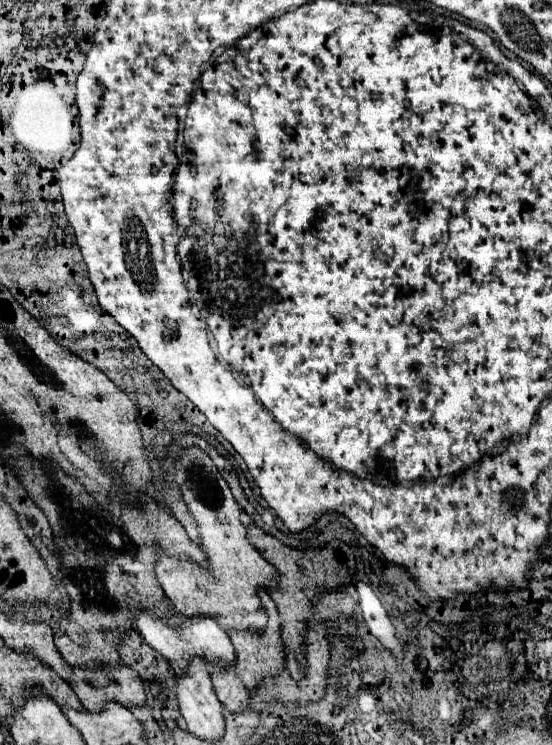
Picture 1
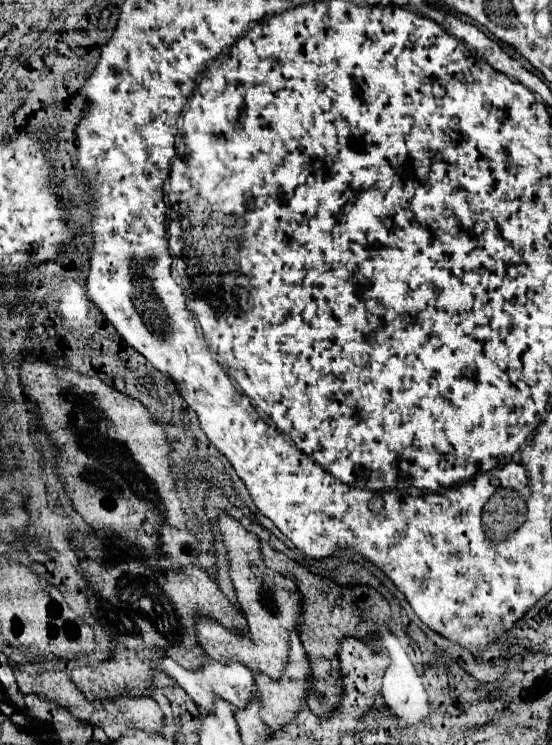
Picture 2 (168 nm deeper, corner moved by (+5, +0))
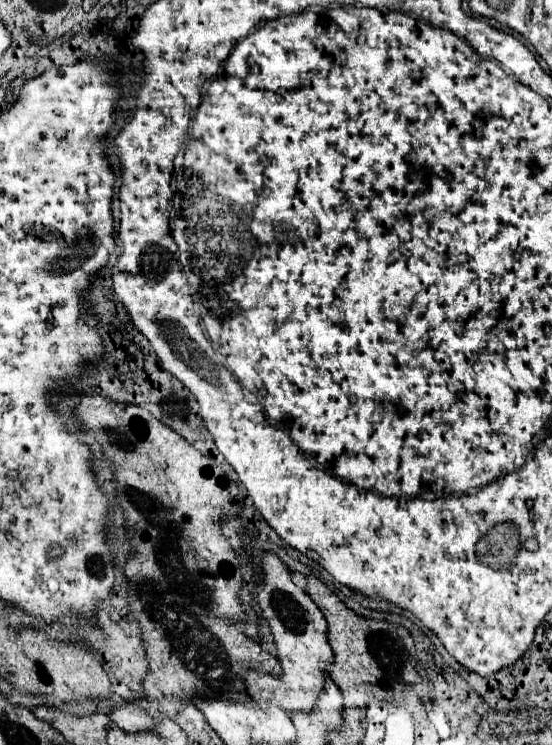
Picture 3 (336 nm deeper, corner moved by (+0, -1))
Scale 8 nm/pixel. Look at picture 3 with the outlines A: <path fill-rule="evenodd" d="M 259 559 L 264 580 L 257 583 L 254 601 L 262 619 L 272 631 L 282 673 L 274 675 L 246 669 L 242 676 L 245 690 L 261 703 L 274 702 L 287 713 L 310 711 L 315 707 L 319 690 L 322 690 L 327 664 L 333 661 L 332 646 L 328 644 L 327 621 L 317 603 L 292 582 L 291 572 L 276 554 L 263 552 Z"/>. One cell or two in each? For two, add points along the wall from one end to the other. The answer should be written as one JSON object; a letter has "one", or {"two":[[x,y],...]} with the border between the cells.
{"A":"one"}

